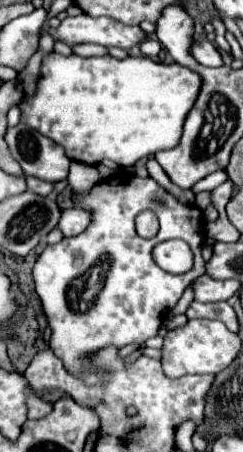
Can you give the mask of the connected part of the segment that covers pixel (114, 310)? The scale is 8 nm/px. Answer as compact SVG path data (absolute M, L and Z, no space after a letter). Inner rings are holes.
M133 173L113 175L111 179L97 183L91 191L73 195L73 203L75 207L89 211L91 215L89 227L75 237L63 239L55 245L47 245L33 267L33 279L35 279L35 291L43 303L43 311L53 331L51 349L59 359L63 359L65 367L77 375L87 369L85 367L87 353L107 347L109 343L113 343L115 347L125 347L129 343L145 343L149 337L159 335L159 323L163 321L163 317L177 305L189 283L195 281L199 275L203 275L205 261L201 257L201 245L205 239L203 237L205 227L203 227L203 213L195 205L191 207L181 203L175 195L159 187L151 177L141 179ZM141 211L153 211L159 219L161 229L153 239L141 239L135 233L135 217ZM167 239L183 239L185 243L189 243L195 255L195 265L191 271L183 275L171 275L163 271L159 265L155 265L151 251L157 243Z

